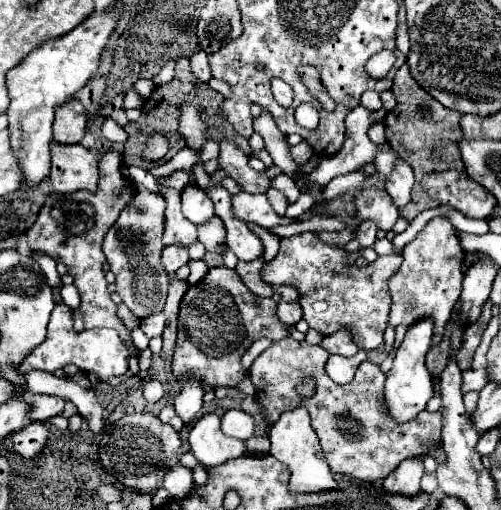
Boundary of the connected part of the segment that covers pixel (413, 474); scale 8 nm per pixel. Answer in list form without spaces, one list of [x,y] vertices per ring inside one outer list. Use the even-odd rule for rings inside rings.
[[[409,458],[409,460],[403,460],[393,470],[393,474],[389,474],[383,480],[383,488],[393,494],[419,494],[421,476],[423,476],[423,460]]]

